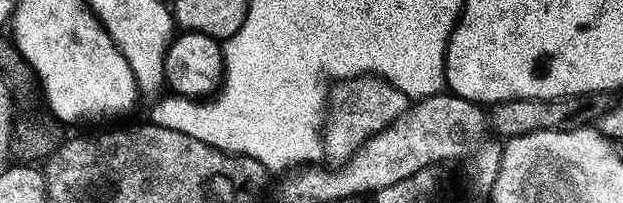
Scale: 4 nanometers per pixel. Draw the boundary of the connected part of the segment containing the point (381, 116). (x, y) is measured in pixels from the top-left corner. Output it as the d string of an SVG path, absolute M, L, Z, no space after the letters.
M363 75L356 79L334 82L327 91L327 118L323 128L323 159L330 168L340 169L352 155L375 133L387 129L411 106L408 95L395 89L390 83L375 75Z

